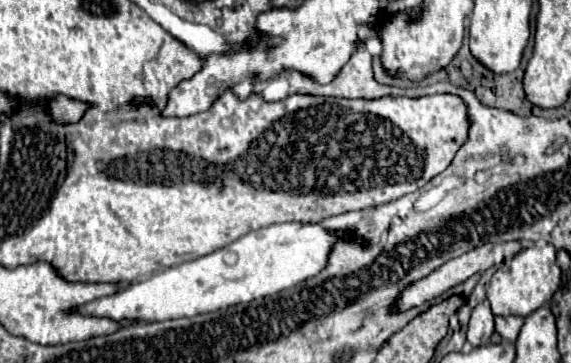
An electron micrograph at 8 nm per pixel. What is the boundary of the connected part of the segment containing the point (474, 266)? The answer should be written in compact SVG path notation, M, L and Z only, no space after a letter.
M519 242L485 244L485 246L479 246L479 248L473 248L471 252L465 252L465 254L463 254L463 256L459 256L459 258L447 260L441 268L433 270L433 272L431 272L431 274L427 274L425 278L421 278L421 280L415 280L415 282L407 284L407 286L403 288L403 292L399 294L399 298L395 300L395 304L393 304L393 312L405 312L405 310L409 310L409 308L423 306L423 304L431 302L431 300L439 298L439 296L441 296L443 292L447 292L449 288L453 288L453 286L457 286L457 284L465 282L465 280L467 280L467 278L471 278L473 274L483 272L483 270L487 270L487 268L491 268L491 266L495 266L495 264L503 262L505 258L511 258L511 256L513 256L515 252L519 252L519 250L521 250L521 244L519 244Z

